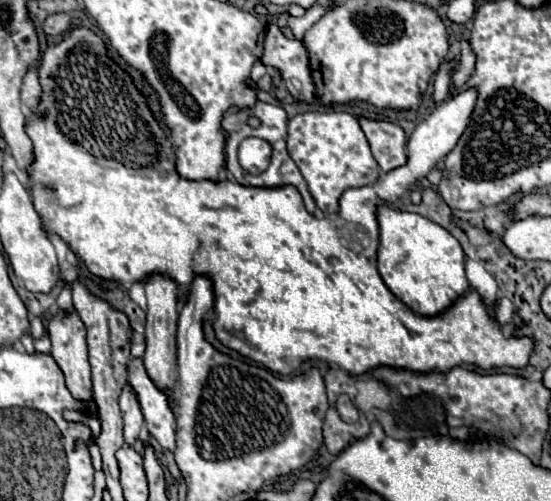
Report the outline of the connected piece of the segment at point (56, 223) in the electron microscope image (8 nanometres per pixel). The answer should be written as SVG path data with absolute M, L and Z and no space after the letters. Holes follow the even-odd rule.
M71 28L69 36L65 40L61 40L57 46L51 46L45 50L45 54L41 56L39 62L39 82L43 86L43 98L39 104L39 112L41 116L35 116L29 124L27 124L27 134L33 140L35 146L35 160L29 166L29 188L33 190L33 204L35 210L39 212L39 216L45 222L45 228L59 234L59 238L63 242L69 244L69 248L85 262L85 266L101 278L107 280L115 280L121 282L127 290L135 280L143 280L153 272L161 272L171 276L181 290L181 298L185 300L187 292L189 292L189 284L195 278L195 274L199 272L209 272L209 276L213 278L215 284L215 322L213 328L217 332L217 338L237 350L243 356L253 358L255 362L263 364L265 368L279 372L279 374L291 374L295 372L305 360L309 358L319 358L325 360L329 364L337 364L339 368L347 370L349 374L365 374L371 368L377 366L393 366L393 368L407 368L407 370L415 370L415 372L447 372L453 366L461 366L461 364L475 364L479 368L499 368L499 366L513 366L513 368L523 368L529 362L529 354L533 350L533 340L531 338L517 338L517 336L509 336L505 338L501 334L501 326L495 318L491 318L485 310L485 304L481 302L479 294L475 290L469 290L467 294L463 294L449 310L445 310L441 316L435 318L423 318L413 314L399 298L393 296L393 292L385 286L383 278L377 272L377 262L373 260L373 250L377 250L379 246L379 224L377 224L377 206L381 204L393 204L397 202L409 188L413 182L425 178L429 174L429 170L433 166L437 166L437 162L441 162L451 148L455 148L459 136L465 132L469 120L471 120L471 112L475 108L475 100L477 100L477 92L475 88L467 88L455 96L449 96L443 104L439 104L409 136L407 140L407 164L385 172L383 176L379 176L379 180L371 186L359 186L359 188L347 188L339 200L339 212L335 216L325 216L323 218L315 218L311 216L303 202L299 192L293 186L281 186L281 188L251 188L251 186L241 186L237 182L209 182L209 180L201 180L201 182L191 182L185 180L177 174L175 170L175 148L171 146L169 136L161 130L159 122L153 118L145 96L135 88L135 84L131 82L129 74L123 72L105 52L105 44L103 40L93 34L87 28ZM47 186L53 186L55 190L49 192Z

